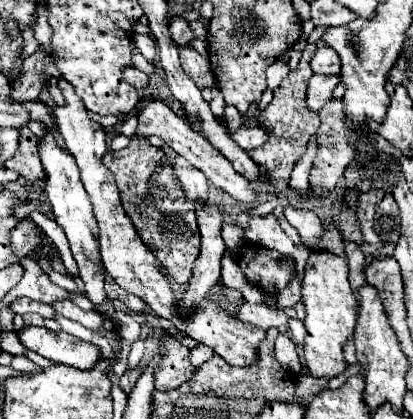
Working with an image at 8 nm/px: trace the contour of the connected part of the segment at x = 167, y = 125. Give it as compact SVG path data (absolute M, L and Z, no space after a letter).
M152 100L146 104L146 108L142 108L142 112L138 114L138 134L146 134L146 136L160 136L178 156L186 158L194 168L198 168L200 172L204 172L204 176L218 188L222 188L224 192L228 192L232 198L236 198L238 202L244 204L252 204L256 200L256 192L250 188L250 182L238 174L234 170L234 166L204 138L198 136L194 130L190 130L188 122L184 118L180 118L176 112L172 112L164 102L160 100Z

